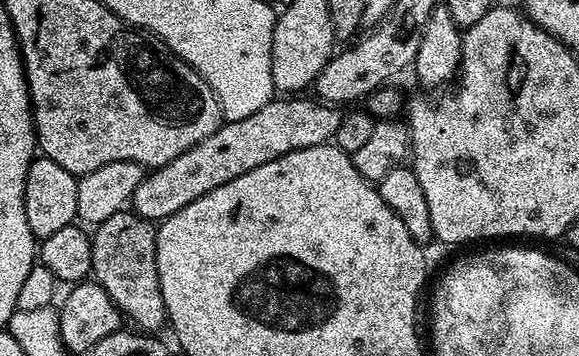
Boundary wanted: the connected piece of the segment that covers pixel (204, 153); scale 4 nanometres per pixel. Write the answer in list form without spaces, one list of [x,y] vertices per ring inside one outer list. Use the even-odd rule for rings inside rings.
[[[274,97],[262,105],[258,113],[250,113],[250,117],[242,117],[242,121],[221,122],[220,128],[198,145],[174,157],[174,161],[149,170],[138,189],[134,189],[131,210],[144,219],[165,219],[190,205],[190,201],[198,201],[198,197],[210,193],[210,189],[218,189],[218,185],[226,185],[226,181],[234,181],[234,177],[242,177],[242,173],[266,165],[266,161],[335,140],[342,118],[341,108],[316,101],[307,103],[300,98],[304,97]]]

